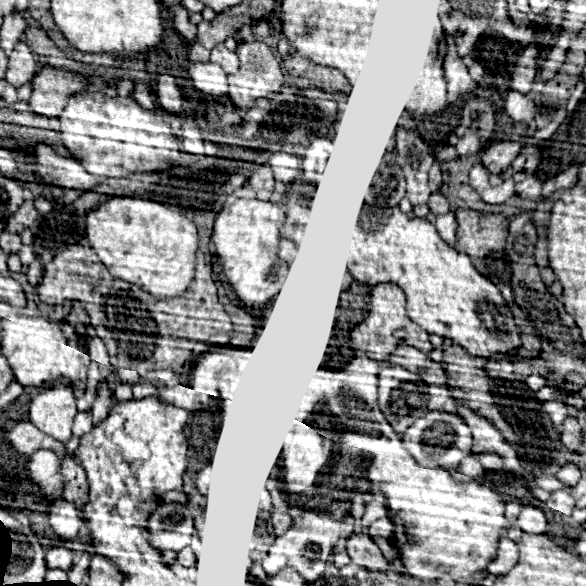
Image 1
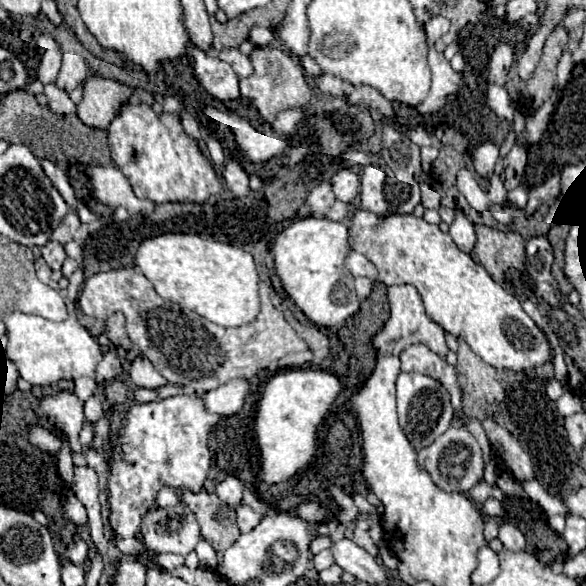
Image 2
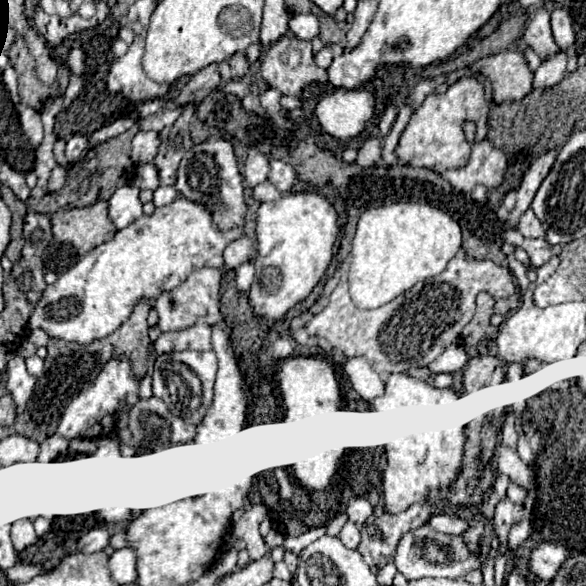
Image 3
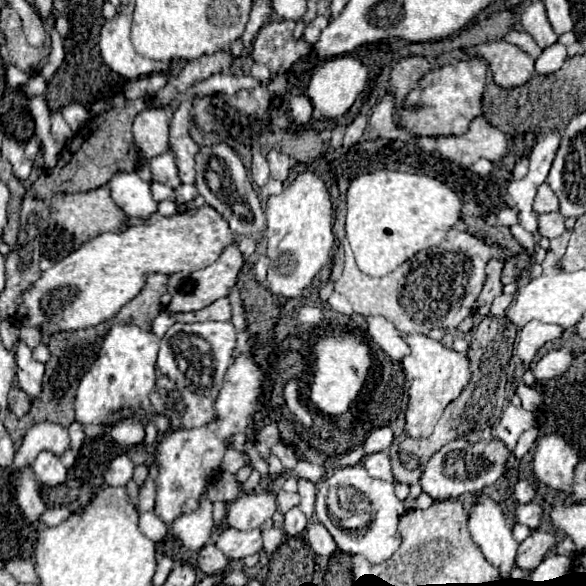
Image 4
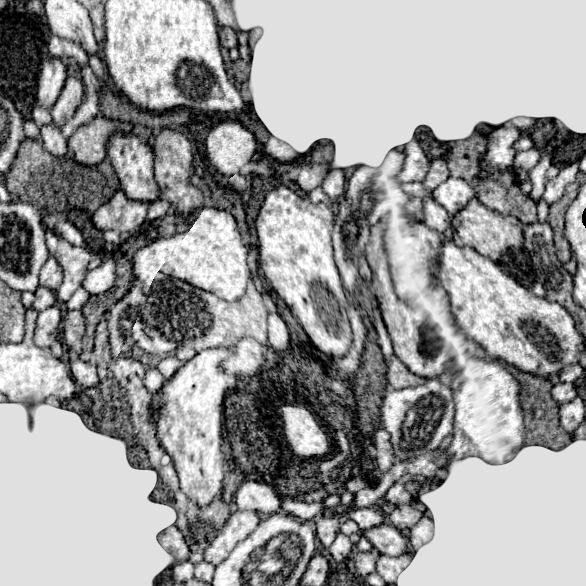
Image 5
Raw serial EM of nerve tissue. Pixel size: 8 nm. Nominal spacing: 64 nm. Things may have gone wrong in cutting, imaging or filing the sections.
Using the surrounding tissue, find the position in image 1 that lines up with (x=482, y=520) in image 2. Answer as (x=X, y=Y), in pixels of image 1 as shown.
(x=499, y=509)

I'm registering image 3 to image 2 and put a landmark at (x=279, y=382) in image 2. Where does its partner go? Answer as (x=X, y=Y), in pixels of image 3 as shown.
(x=325, y=365)

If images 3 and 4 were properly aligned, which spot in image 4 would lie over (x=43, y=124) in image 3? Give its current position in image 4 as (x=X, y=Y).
(x=42, y=86)

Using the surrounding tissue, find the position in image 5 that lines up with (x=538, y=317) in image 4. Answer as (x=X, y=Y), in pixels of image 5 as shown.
(x=47, y=395)

